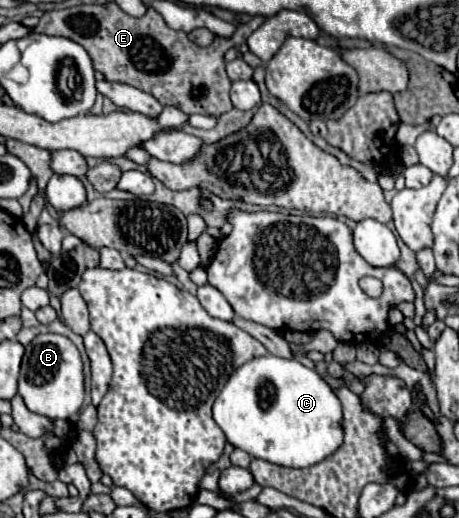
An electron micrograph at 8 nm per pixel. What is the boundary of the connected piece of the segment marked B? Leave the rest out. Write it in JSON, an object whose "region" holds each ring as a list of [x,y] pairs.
{"region":[[[54,333],[38,335],[34,341],[30,341],[22,357],[18,395],[24,399],[26,407],[34,413],[46,415],[50,419],[74,417],[84,401],[82,359],[76,345],[68,337]]]}

